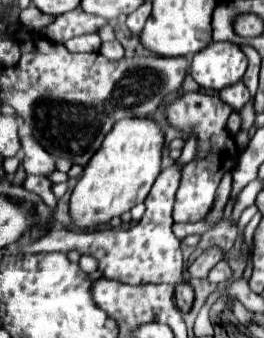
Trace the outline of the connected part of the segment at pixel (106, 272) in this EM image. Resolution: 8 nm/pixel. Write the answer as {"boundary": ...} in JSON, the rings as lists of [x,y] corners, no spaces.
{"boundary":[[[176,164],[160,172],[156,178],[150,194],[146,196],[146,212],[138,224],[128,230],[96,230],[96,232],[74,232],[68,228],[50,230],[46,236],[36,240],[30,246],[20,248],[18,254],[38,254],[38,252],[60,252],[68,254],[78,250],[80,254],[92,256],[98,262],[98,270],[108,280],[126,282],[130,286],[144,286],[144,284],[176,284],[184,280],[184,260],[180,250],[180,240],[172,234],[172,204],[174,194],[180,182],[180,170]]]}

